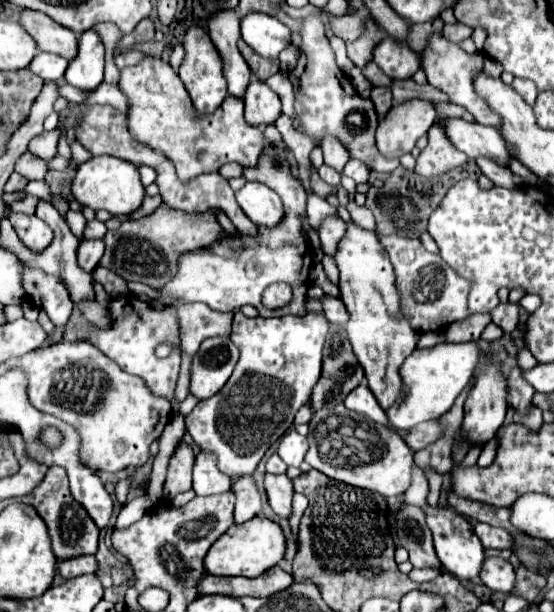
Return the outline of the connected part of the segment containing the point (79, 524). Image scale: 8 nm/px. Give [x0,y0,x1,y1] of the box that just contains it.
[16,465,98,561]

